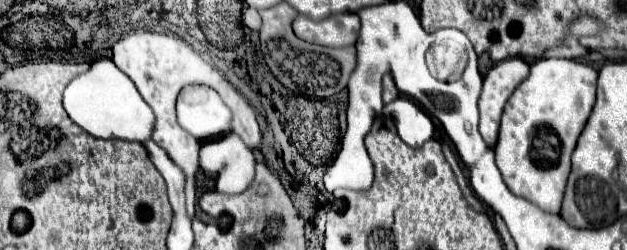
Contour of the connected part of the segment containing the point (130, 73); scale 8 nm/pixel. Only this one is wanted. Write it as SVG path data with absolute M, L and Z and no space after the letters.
M129 33L127 37L123 37L121 41L117 41L113 45L113 63L135 83L137 91L141 93L141 97L145 99L145 103L153 109L155 113L155 127L153 127L153 141L157 145L161 145L167 155L183 169L183 173L187 175L187 185L185 185L186 211L190 218L195 216L197 204L195 173L197 173L197 151L201 147L201 143L191 137L189 133L181 131L181 127L177 125L175 119L175 99L177 93L191 83L199 83L199 79L213 87L223 99L227 101L247 101L231 83L229 79L223 75L223 71L219 71L217 67L213 67L211 63L207 63L199 53L195 53L181 37L169 37L163 33Z

